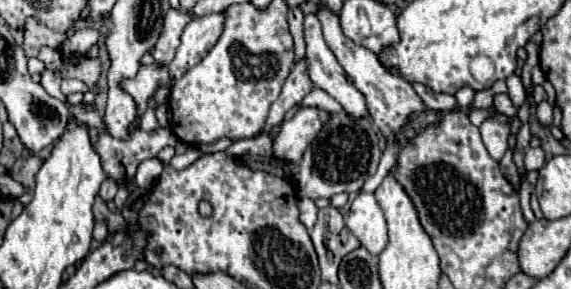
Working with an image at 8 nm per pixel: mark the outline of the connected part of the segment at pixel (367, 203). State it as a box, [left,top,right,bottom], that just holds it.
[345,193,387,255]

